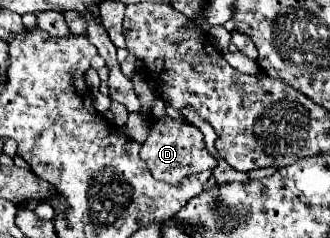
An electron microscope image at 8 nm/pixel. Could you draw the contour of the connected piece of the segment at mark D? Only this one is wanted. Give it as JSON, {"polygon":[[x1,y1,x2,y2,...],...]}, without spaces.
{"polygon":[[165,118,163,122,153,122,151,124,151,132,147,142,141,146,141,160,147,164,147,168,151,170,153,178,167,182,171,186,179,186,179,182,189,176,189,174,197,174,205,170,213,170,217,162,209,156,205,142,203,142,203,134,199,128,189,126,185,122,177,122,171,118]]}

